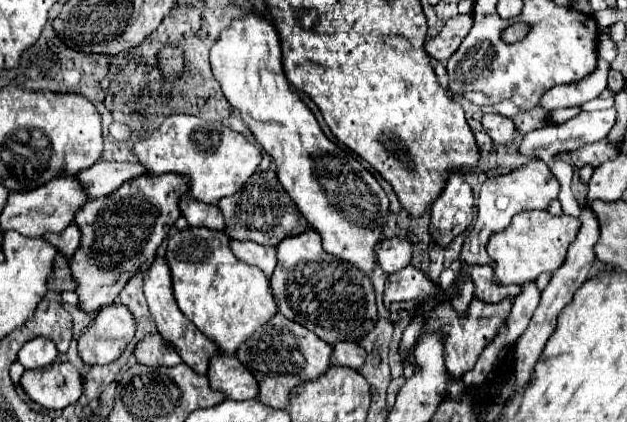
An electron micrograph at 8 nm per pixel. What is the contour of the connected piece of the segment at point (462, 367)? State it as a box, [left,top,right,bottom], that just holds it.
[423,298,513,378]

